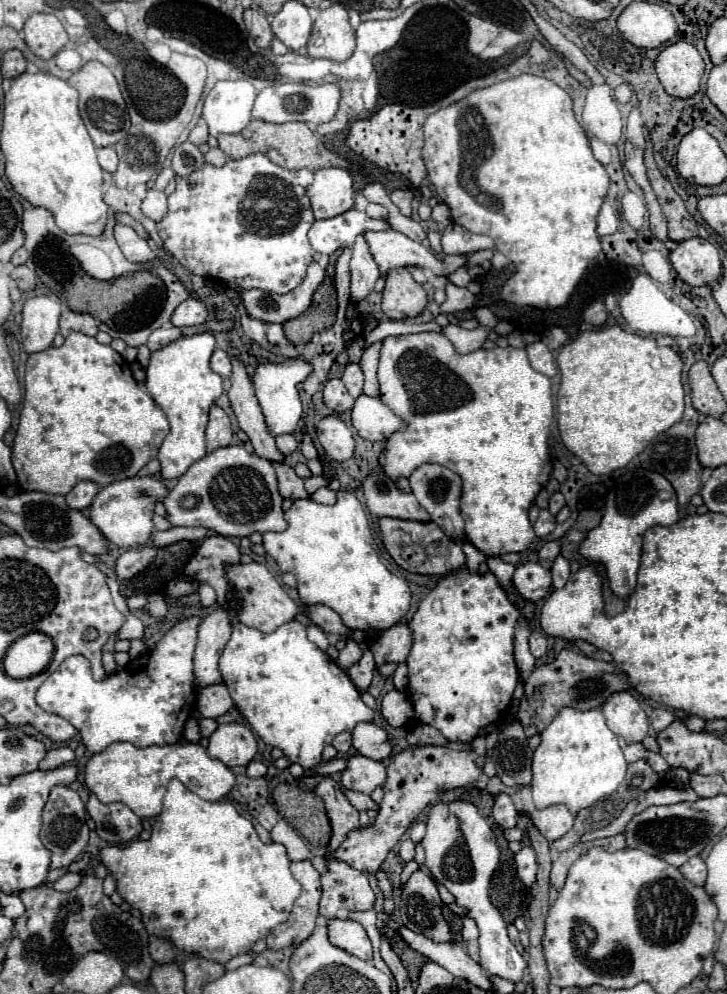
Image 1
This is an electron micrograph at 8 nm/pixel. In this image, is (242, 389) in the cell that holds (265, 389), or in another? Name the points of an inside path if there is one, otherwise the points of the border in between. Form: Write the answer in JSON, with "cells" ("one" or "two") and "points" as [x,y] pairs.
{"cells":"two","points":[[251,376],[256,399],[259,401],[266,425],[270,433],[276,438]]}

